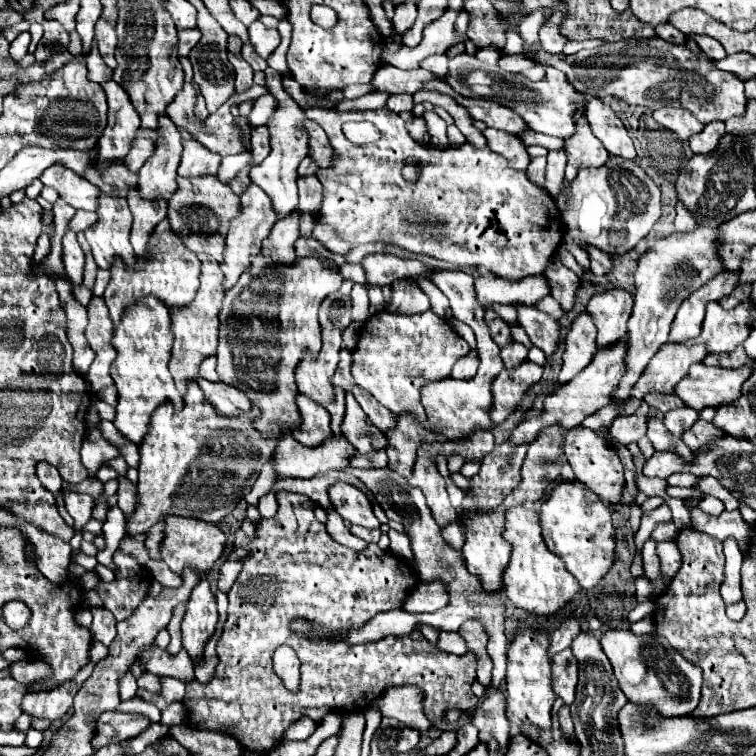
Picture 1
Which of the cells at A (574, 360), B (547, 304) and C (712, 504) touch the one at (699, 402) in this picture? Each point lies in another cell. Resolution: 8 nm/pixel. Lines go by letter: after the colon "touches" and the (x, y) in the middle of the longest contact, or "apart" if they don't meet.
A: apart
B: apart
C: apart

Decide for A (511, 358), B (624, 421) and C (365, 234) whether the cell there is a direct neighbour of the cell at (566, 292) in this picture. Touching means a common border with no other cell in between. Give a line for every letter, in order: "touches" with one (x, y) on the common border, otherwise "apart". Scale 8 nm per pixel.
A: apart
B: apart
C: touches (548, 263)

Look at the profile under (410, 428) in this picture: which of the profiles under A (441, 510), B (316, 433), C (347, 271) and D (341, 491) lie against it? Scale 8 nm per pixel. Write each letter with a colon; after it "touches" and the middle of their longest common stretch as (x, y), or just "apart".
A: touches (412, 469)
B: apart
C: apart
D: apart

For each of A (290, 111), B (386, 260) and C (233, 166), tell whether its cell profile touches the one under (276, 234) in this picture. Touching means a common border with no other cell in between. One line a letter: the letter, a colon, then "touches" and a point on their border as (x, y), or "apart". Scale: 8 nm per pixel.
A: touches (288, 215)
B: apart
C: apart

